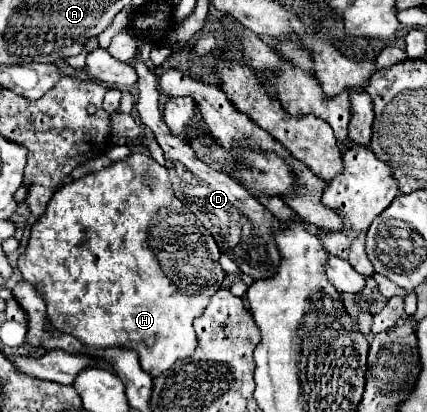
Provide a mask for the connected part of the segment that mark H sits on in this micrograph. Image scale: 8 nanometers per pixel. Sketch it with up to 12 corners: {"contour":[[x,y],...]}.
{"contour":[[133,150],[69,180],[17,268],[59,332],[155,378],[223,286]]}

